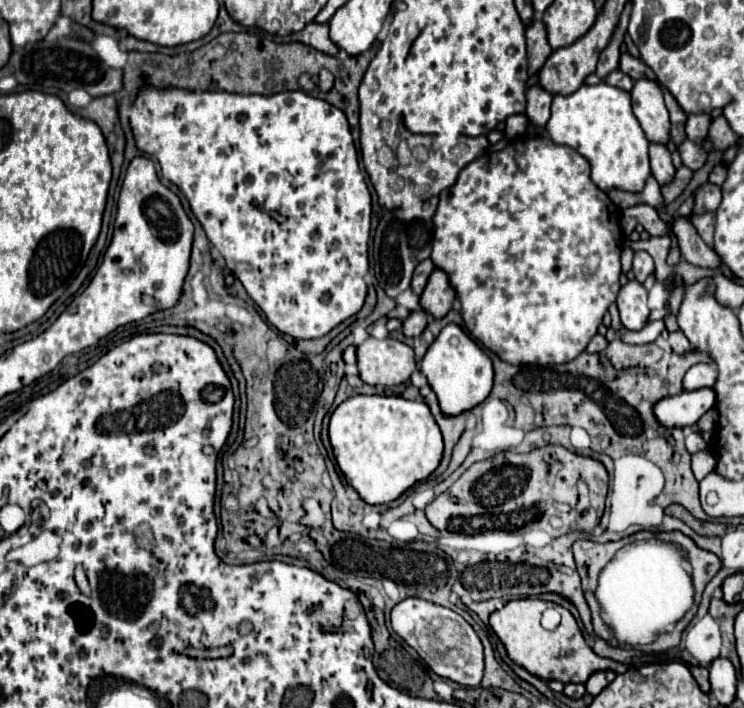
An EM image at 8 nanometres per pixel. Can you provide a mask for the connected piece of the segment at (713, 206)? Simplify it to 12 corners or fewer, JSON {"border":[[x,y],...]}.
{"border":[[705,183],[695,193],[693,213],[717,211],[721,187]]}

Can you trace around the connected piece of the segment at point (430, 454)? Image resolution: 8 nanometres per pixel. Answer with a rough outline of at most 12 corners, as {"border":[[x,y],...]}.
{"border":[[353,395],[331,415],[339,469],[371,505],[429,477],[423,401]]}

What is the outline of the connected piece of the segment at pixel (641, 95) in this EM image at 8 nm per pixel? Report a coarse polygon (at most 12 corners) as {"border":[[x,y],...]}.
{"border":[[657,81],[631,89],[637,121],[649,141],[667,143],[669,111]]}

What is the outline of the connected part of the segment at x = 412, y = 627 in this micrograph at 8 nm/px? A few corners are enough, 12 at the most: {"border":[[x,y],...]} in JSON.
{"border":[[419,597],[393,631],[439,677],[481,683],[483,645],[459,613]]}

